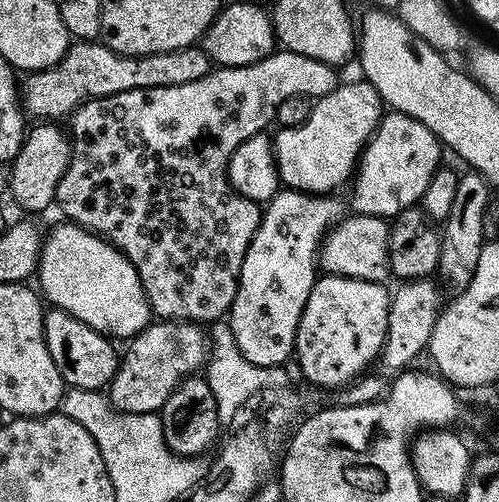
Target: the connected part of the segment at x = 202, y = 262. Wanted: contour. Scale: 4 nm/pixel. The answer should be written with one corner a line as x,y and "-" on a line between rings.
275,51
269,53
264,59
244,67
211,68
210,73
204,75
204,79
195,79
192,83
180,83
180,87
148,87
147,89
120,91
111,97
91,97
89,101
83,101
74,110
68,121
72,148
68,167
56,187
54,196
56,209
66,216
63,218
67,222
81,225
82,228
89,229
91,233
98,234
111,245
115,245
130,260
132,267
136,267
136,275
140,275
140,283
146,292
150,312
155,318
163,321
192,321
195,323
213,323
223,320
229,314
232,303
236,299
244,255
248,251
250,240
254,238
260,227
264,212
259,202
240,195
230,186
230,176
226,174
228,163
236,147
240,147
244,139
263,132
267,128
266,124
271,124
275,120
277,108
280,107
280,103
284,102
284,99
296,96
317,99
331,93
340,83
340,77
334,73
337,73
335,66
324,63
320,59
308,59
308,55

